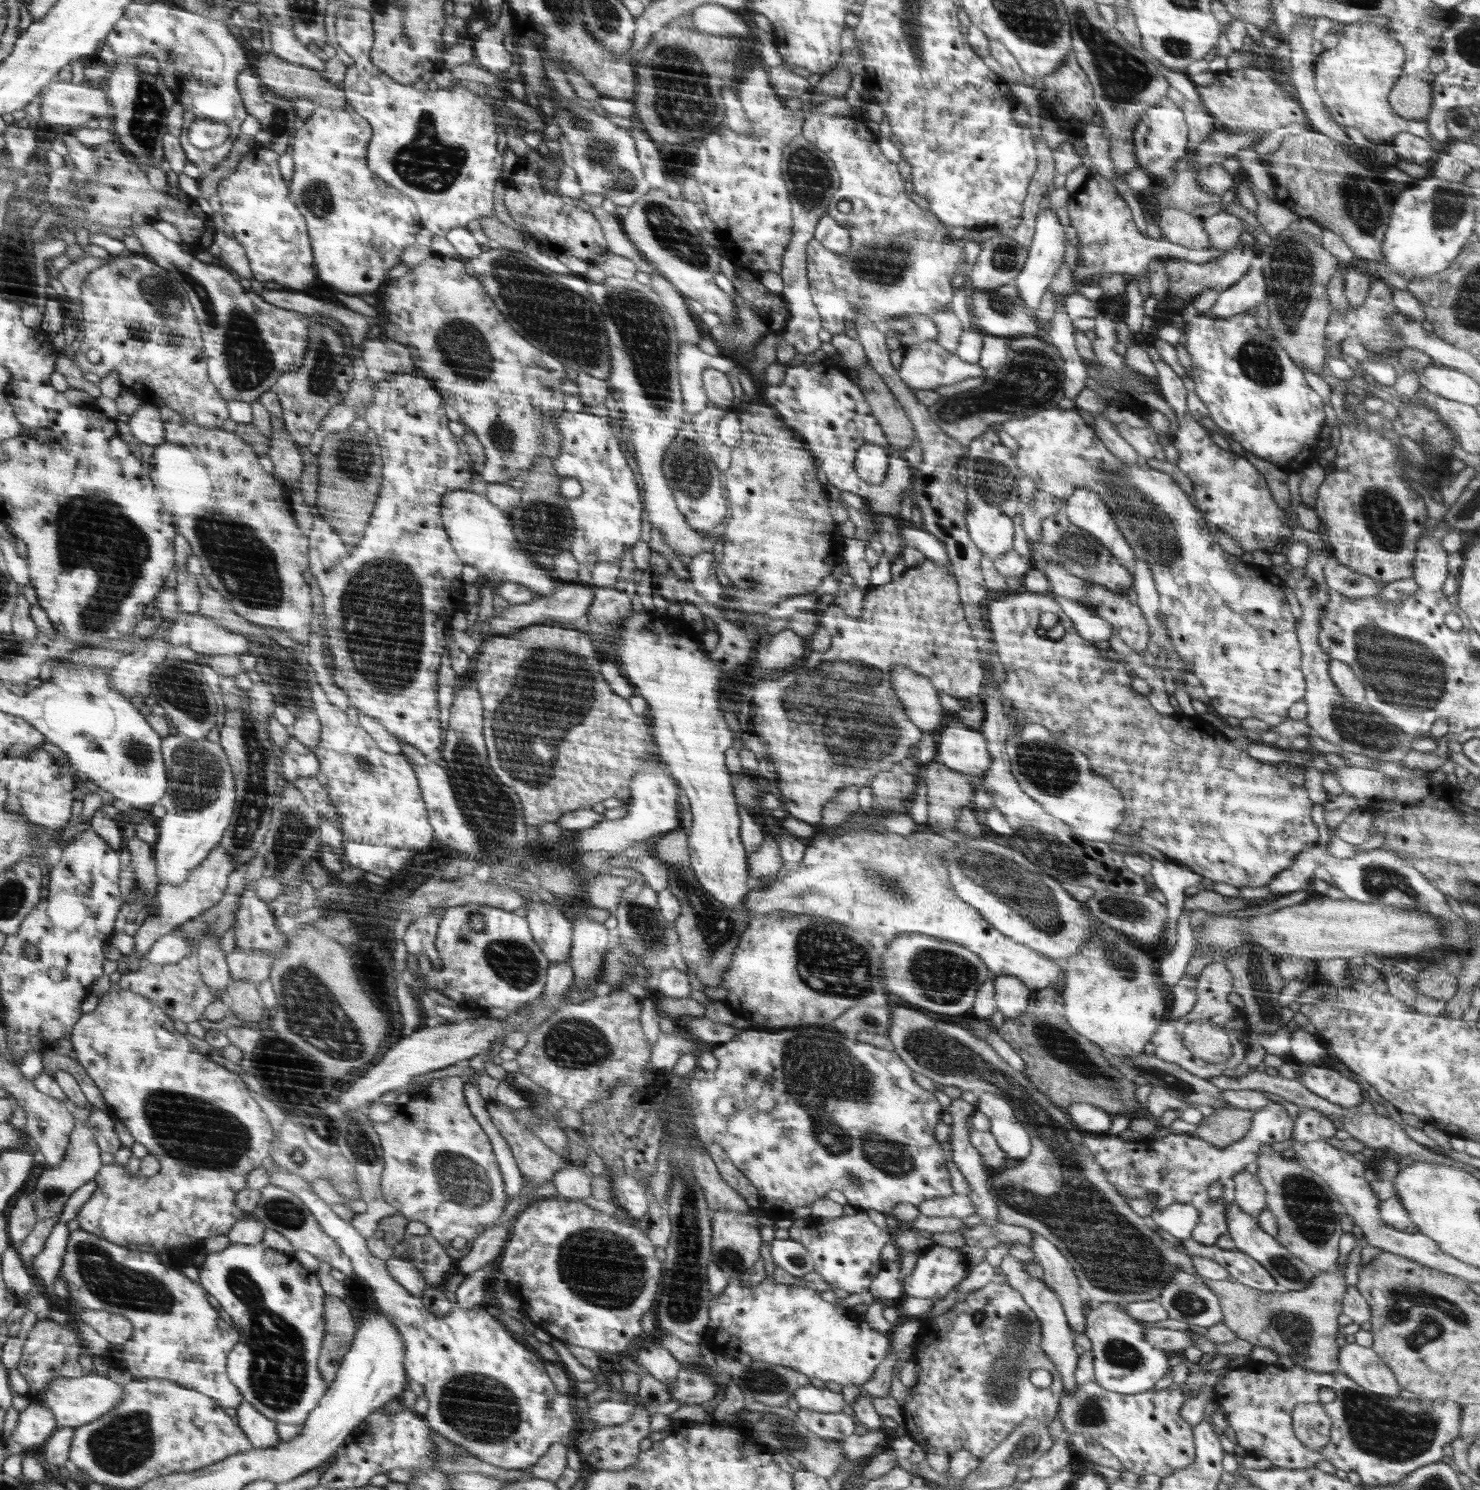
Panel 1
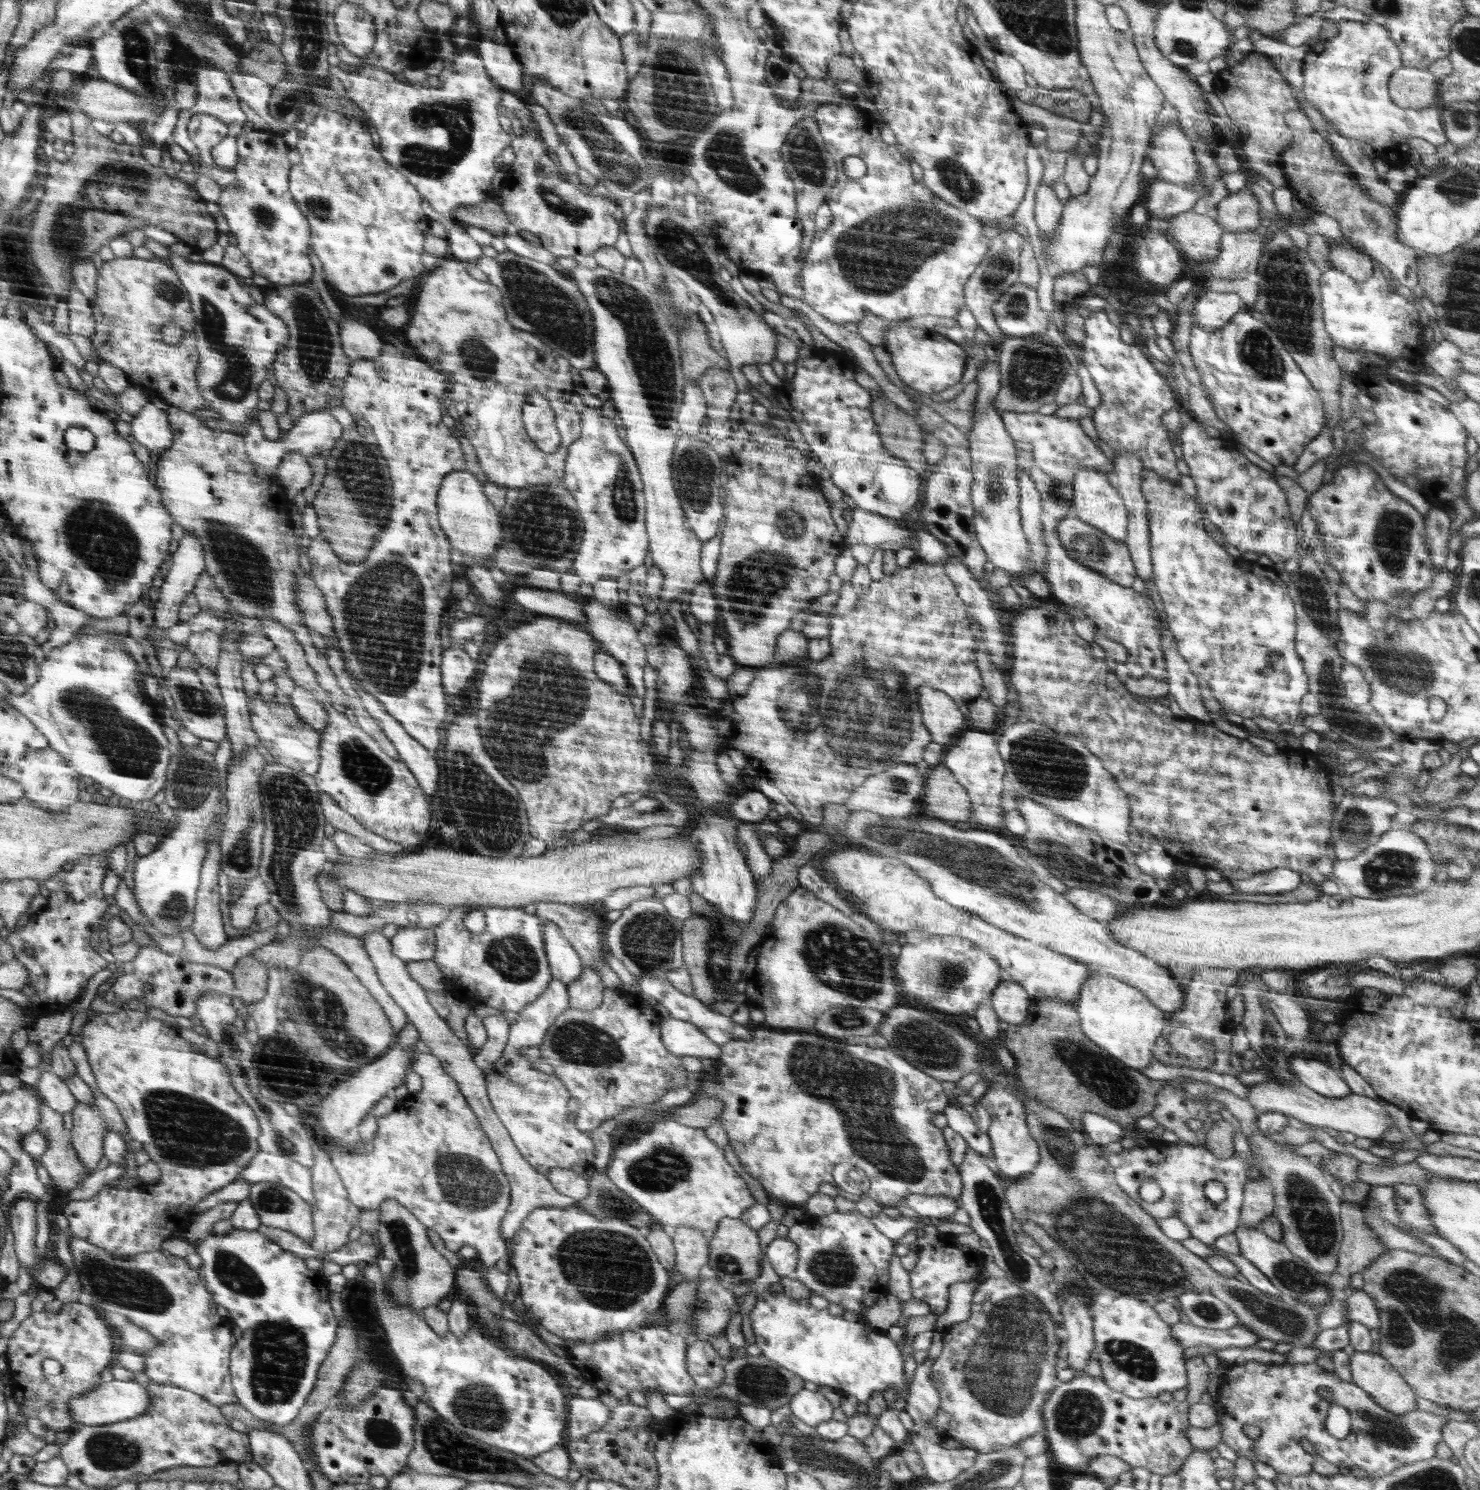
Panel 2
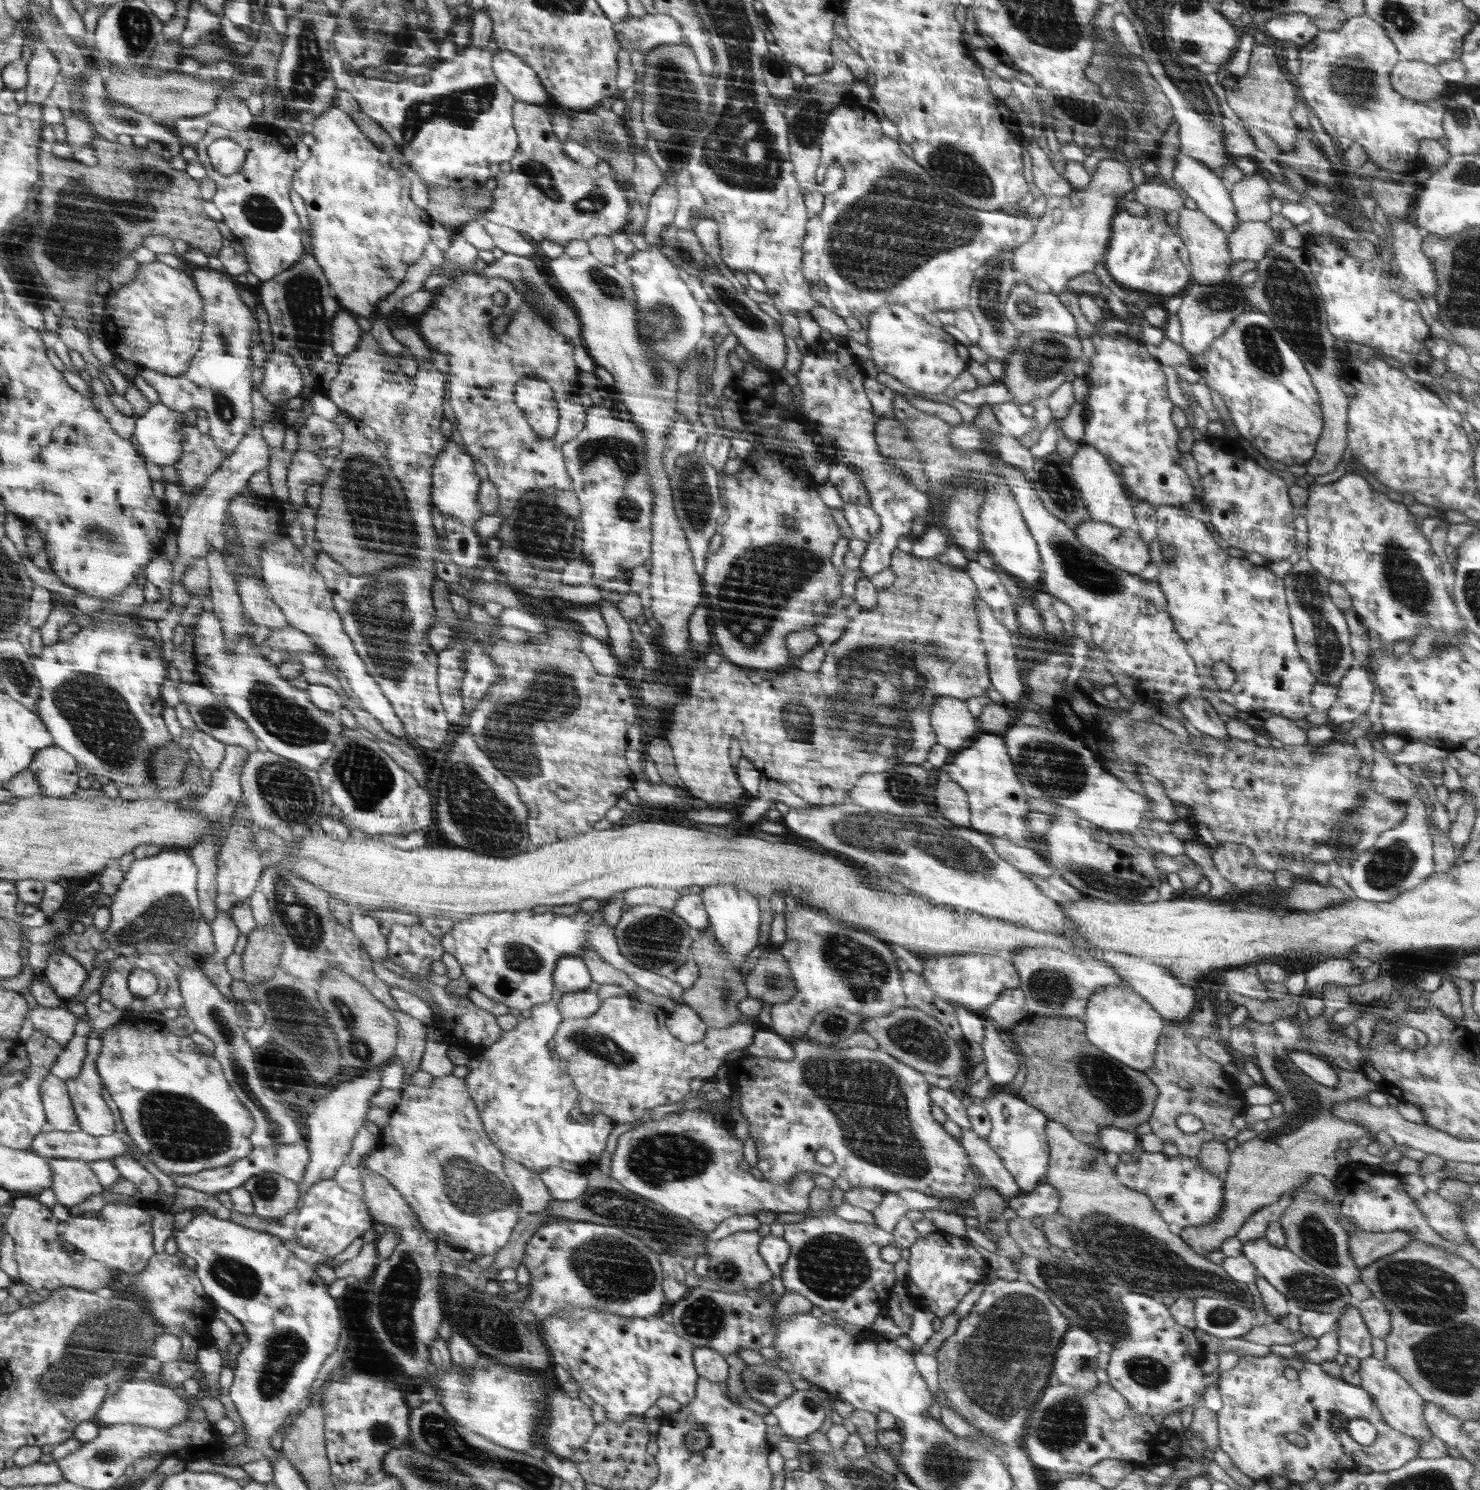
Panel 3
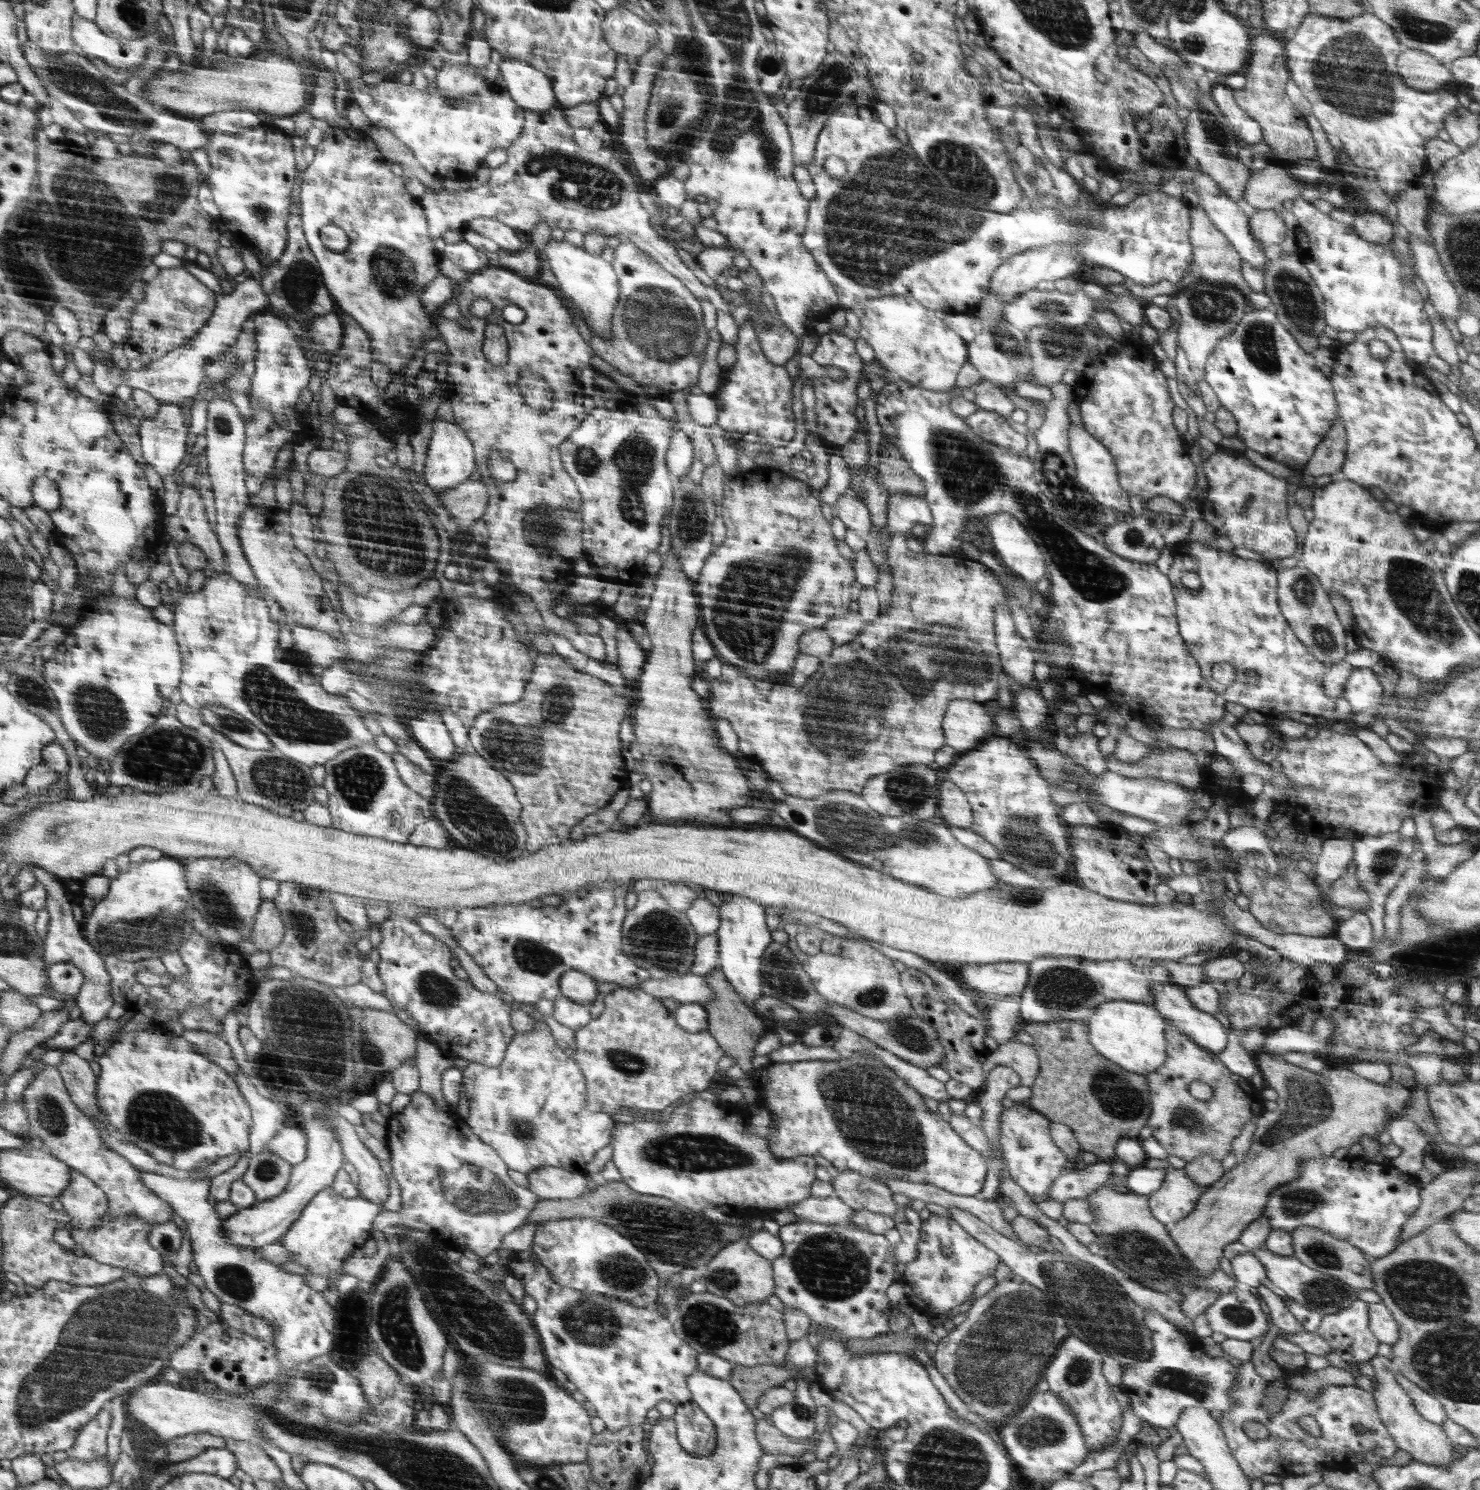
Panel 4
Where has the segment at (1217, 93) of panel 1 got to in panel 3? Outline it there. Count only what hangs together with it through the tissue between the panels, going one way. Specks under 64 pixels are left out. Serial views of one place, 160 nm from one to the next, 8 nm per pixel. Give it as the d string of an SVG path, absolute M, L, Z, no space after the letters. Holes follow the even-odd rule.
M1256 43L1252 48L1250 70L1244 76L1228 78L1222 86L1228 106L1240 120L1264 130L1278 145L1280 151L1290 152L1294 150L1296 135L1300 131L1290 115L1297 102L1297 87L1293 79L1280 70L1277 59L1270 46Z

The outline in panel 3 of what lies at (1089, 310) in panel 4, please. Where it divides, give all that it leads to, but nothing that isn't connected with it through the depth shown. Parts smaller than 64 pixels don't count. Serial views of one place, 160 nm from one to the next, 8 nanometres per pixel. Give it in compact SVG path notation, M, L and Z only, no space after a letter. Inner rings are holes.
M1017 284L1004 303L1004 315L1020 334L1046 330L1075 335L1072 314L1051 293L1038 293L1027 284Z

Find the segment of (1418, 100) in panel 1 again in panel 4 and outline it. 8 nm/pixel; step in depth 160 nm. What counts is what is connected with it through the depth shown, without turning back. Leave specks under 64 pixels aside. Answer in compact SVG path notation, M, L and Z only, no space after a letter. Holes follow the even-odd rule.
M1404 49L1398 56L1396 71L1406 86L1422 91L1438 91L1444 88L1444 84L1452 81L1453 78L1448 64L1443 65L1434 59L1434 57L1413 49Z

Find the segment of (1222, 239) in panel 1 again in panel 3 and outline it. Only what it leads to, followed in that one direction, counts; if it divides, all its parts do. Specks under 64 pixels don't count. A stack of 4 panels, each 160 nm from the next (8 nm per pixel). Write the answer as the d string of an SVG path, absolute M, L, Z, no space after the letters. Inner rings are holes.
M1259 171L1252 176L1244 177L1242 180L1229 185L1230 196L1234 203L1235 215L1237 222L1246 222L1251 220L1252 222L1267 222L1273 216L1270 211L1269 202L1274 198L1272 191L1269 189L1270 176L1266 172Z

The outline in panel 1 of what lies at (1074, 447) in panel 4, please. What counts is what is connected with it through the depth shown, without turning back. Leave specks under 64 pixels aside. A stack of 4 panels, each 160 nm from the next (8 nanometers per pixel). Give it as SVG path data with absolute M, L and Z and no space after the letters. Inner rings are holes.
M1078 488L1070 498L1067 498L1063 511L1068 520L1078 526L1078 529L1083 529L1086 533L1096 537L1102 543L1102 546L1107 548L1114 558L1117 558L1120 566L1133 572L1135 554L1126 539L1122 537L1122 533L1118 531L1118 526L1116 526L1116 521L1111 517L1109 508L1110 506L1103 501L1102 496L1099 496L1099 494L1087 488Z

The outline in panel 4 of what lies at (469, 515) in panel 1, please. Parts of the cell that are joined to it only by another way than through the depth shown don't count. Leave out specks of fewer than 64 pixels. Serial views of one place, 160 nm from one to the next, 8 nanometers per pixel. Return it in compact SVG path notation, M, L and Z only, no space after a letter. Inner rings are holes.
M435 417L432 420L434 432L430 439L424 465L425 483L435 492L443 492L447 488L455 488L469 480L476 468L476 458L473 454L473 441L457 423L442 421Z

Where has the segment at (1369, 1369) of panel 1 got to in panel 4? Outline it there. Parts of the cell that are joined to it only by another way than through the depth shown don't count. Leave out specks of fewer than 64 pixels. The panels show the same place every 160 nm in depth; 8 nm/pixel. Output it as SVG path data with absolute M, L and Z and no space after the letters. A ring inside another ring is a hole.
M1374 1356L1370 1361L1374 1369L1374 1380L1376 1381L1373 1397L1377 1406L1380 1420L1387 1426L1390 1436L1396 1441L1399 1449L1413 1456L1414 1461L1430 1463L1436 1466L1446 1466L1453 1463L1454 1443L1446 1436L1441 1425L1428 1422L1415 1409L1415 1404L1410 1395L1398 1384L1394 1378L1395 1370L1391 1360L1386 1356Z

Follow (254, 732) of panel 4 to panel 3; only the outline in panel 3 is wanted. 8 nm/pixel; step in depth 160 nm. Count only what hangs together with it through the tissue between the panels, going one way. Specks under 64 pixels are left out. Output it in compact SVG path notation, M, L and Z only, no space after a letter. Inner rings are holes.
M182 682L178 683L176 687L177 692L182 696L182 702L186 704L186 708L188 708L188 712L190 712L190 716L192 716L192 720L194 720L194 724L196 724L198 730L212 736L216 741L222 742L225 746L242 746L249 753L261 749L259 739L256 739L254 732L250 731L245 721L234 715L226 704L221 703L212 694L209 688L202 685L187 685Z

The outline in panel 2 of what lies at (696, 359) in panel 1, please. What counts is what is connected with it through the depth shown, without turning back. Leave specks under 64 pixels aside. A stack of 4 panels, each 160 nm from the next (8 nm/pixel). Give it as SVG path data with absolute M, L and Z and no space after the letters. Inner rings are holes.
M687 382L684 388L684 404L677 418L680 421L680 433L698 435L702 431L702 420L707 416L708 404L697 384Z

